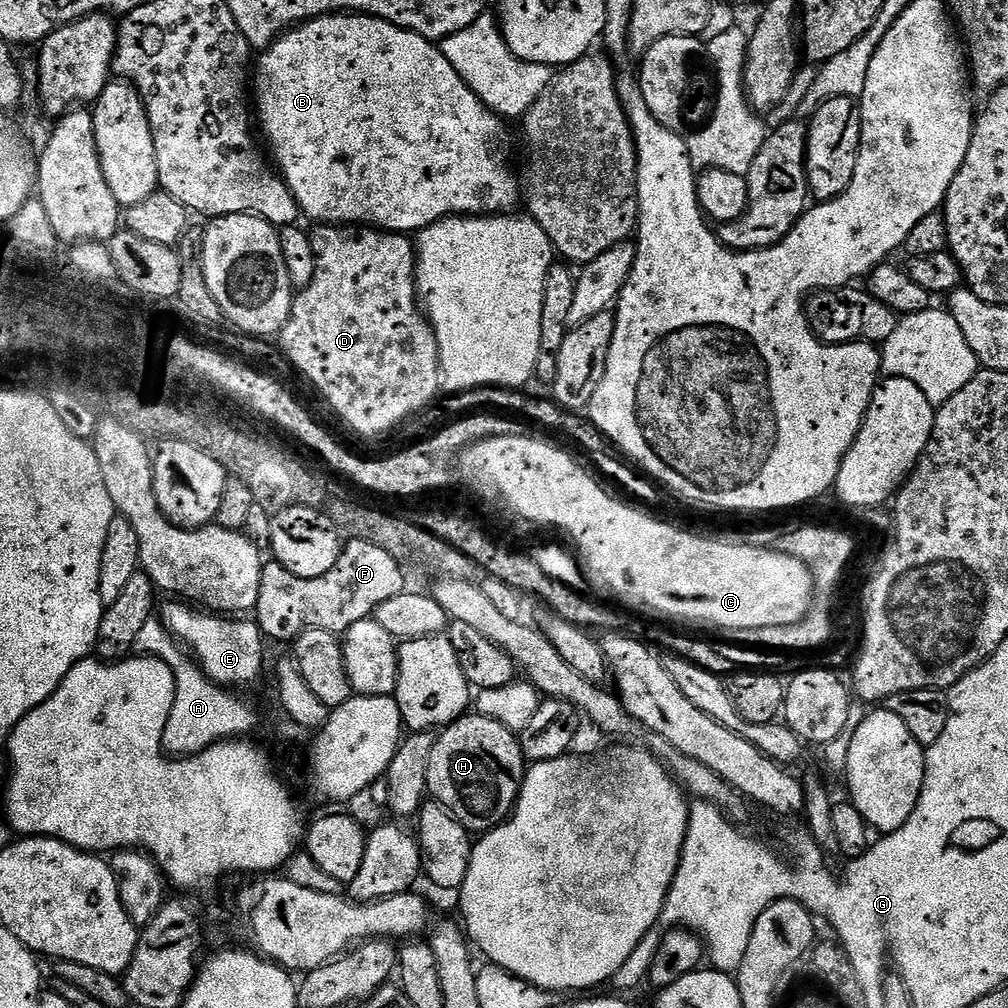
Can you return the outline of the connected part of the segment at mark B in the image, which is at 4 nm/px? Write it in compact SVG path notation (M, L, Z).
M329 14L295 25L277 38L269 48L263 49L259 56L254 64L254 100L256 96L260 124L264 127L264 136L268 139L273 154L276 155L275 167L294 194L301 213L316 220L312 222L337 226L375 226L386 232L419 234L422 229L429 228L434 222L448 216L508 214L515 209L512 208L515 204L521 203L520 181L514 168L512 172L512 136L504 125L507 123L491 112L473 94L470 86L466 86L466 82L462 82L454 66L450 66L443 51L433 41L376 16Z

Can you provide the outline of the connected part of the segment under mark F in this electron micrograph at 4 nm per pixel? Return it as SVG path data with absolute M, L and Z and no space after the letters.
M348 540L340 549L338 562L329 572L318 578L298 578L298 574L290 574L281 564L265 563L262 570L262 586L258 586L258 602L254 609L255 623L269 641L288 640L295 642L306 630L330 630L337 634L347 632L354 622L369 619L382 606L382 602L390 602L390 598L398 598L406 590L404 572L401 561L390 558L386 550L374 546L370 542Z

